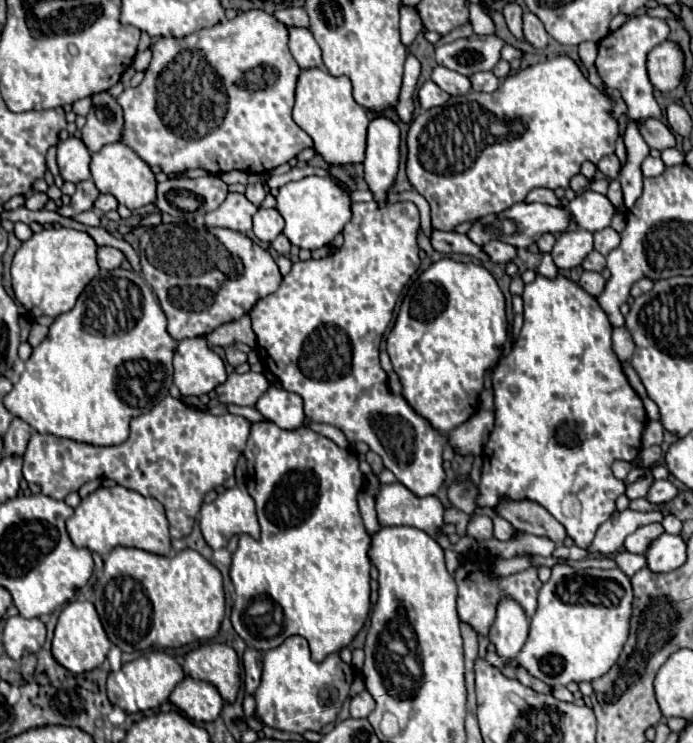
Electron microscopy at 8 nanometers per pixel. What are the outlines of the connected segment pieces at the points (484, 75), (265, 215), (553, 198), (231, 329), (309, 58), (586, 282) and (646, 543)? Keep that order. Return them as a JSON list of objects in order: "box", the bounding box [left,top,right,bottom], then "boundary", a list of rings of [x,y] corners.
[{"box":[470,72,500,92],"boundary":[[[478,72],[470,76],[472,88],[476,92],[494,92],[500,86],[500,80],[492,72]]]},{"box":[254,208,284,242],"boundary":[[[258,208],[254,214],[254,234],[262,242],[272,242],[284,230],[284,218],[276,208]]]},{"box":[526,188,564,208],"boundary":[[[534,188],[526,196],[526,202],[542,202],[542,204],[548,204],[548,206],[562,206],[564,208],[564,204],[558,200],[554,190],[548,190],[548,188]]]},{"box":[206,314,256,348],"boundary":[[[248,314],[242,316],[236,322],[228,322],[228,324],[218,326],[218,330],[214,330],[212,334],[208,334],[206,340],[210,342],[212,348],[216,348],[216,346],[226,348],[226,346],[232,346],[236,342],[244,342],[250,348],[256,346],[256,334],[250,328],[250,316]]]},{"box":[290,28,324,70],"boundary":[[[290,28],[290,52],[302,70],[310,70],[314,66],[324,68],[322,50],[318,50],[314,36],[306,28]]]},{"box":[578,272,606,296],"boundary":[[[584,272],[578,284],[580,284],[590,296],[598,296],[598,294],[602,294],[602,290],[604,290],[604,286],[606,286],[606,280],[604,280],[602,274],[598,274],[598,272]]]},{"box":[624,524,662,554],"boundary":[[[648,524],[638,528],[634,534],[630,534],[624,542],[624,548],[632,554],[646,554],[646,550],[650,548],[650,542],[654,542],[654,538],[658,538],[662,534],[662,524]]]}]

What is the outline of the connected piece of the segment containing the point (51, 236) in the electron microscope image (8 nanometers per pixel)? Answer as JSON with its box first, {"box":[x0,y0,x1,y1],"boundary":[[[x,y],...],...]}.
{"box":[12,228,98,316],"boundary":[[[48,228],[22,242],[12,260],[12,288],[32,316],[60,316],[74,308],[86,284],[98,274],[98,244],[88,232],[74,228]]]}

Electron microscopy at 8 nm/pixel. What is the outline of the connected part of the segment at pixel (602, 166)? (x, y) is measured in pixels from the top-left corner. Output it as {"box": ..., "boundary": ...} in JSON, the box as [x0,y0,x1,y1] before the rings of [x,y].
{"box":[598,154,620,178],"boundary":[[[610,154],[610,156],[604,156],[600,162],[598,162],[598,170],[608,176],[608,178],[616,178],[618,176],[618,170],[620,170],[620,162],[616,158],[616,154]]]}

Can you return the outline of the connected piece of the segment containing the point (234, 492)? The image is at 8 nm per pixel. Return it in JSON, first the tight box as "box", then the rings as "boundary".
{"box":[200,468,260,550],"boundary":[[[238,468],[236,474],[236,486],[218,494],[218,498],[212,504],[202,504],[200,510],[200,530],[202,536],[206,540],[206,544],[212,550],[220,550],[226,548],[228,540],[236,534],[250,534],[252,538],[260,538],[260,526],[256,520],[256,512],[254,512],[254,500],[250,498],[248,490],[246,490],[246,482],[244,482],[244,468]]]}

